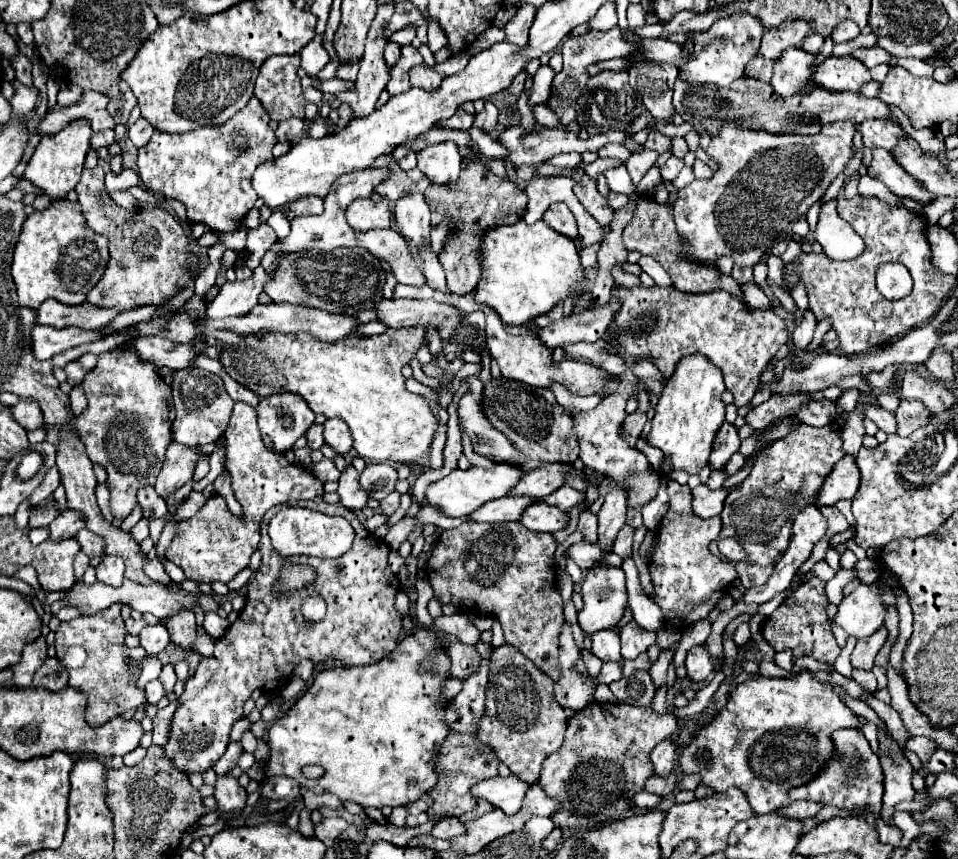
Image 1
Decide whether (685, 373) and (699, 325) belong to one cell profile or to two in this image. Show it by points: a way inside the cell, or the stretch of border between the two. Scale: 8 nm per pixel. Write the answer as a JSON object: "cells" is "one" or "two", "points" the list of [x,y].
{"cells":"two","points":[[666,381],[673,376],[679,361],[683,357],[698,354],[706,357],[706,360],[709,360],[712,366],[718,367],[721,370],[726,389]]}

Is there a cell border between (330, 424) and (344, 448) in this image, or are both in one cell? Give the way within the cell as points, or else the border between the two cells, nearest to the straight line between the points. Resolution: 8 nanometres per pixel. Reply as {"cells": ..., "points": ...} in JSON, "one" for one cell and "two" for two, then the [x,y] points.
{"cells":"one","points":[[337,427]]}

